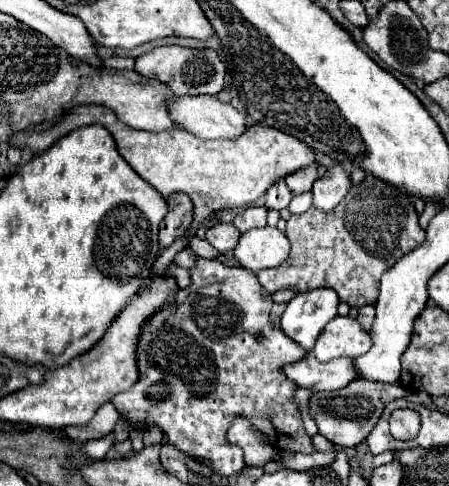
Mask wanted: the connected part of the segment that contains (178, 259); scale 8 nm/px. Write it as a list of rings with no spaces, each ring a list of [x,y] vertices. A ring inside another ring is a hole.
[[[187,247],[187,249],[183,249],[183,251],[179,251],[179,253],[175,255],[173,263],[175,263],[175,265],[179,265],[179,267],[185,267],[185,269],[187,269],[187,267],[191,267],[191,265],[193,265],[195,257],[197,257],[197,255]]]

